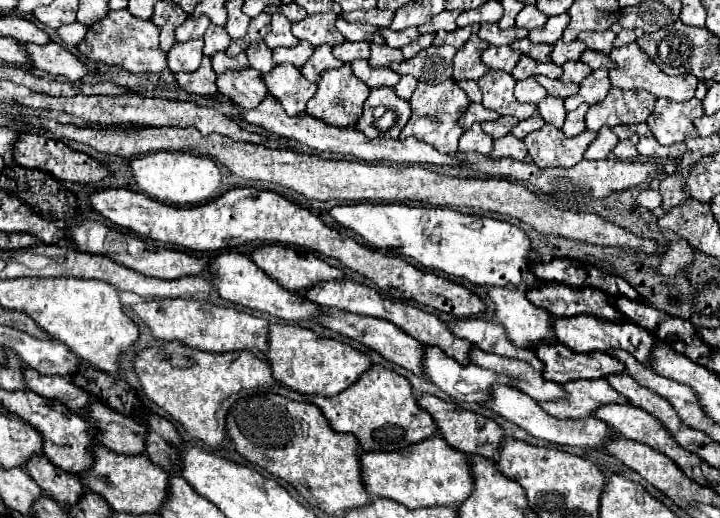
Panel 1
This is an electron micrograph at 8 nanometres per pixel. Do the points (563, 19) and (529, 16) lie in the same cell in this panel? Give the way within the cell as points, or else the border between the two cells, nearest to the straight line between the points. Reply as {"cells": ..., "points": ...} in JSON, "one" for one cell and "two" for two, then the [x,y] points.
{"cells":"two","points":[[529,31],[534,30],[535,28],[542,28],[547,23],[548,17]]}

